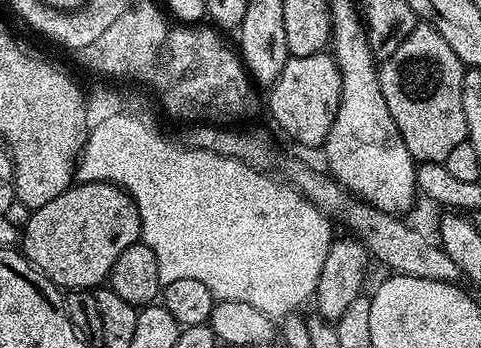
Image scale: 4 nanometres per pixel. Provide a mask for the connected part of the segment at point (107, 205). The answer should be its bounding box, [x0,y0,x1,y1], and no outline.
[22,182,140,290]

